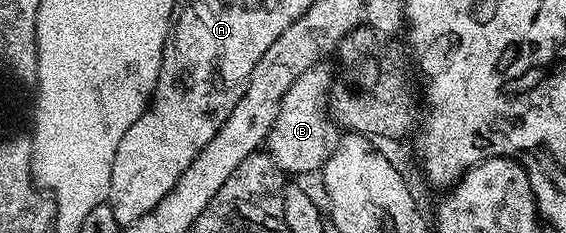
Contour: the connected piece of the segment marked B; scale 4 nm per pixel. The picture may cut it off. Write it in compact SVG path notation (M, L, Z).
M323 64L311 66L292 84L281 100L277 120L267 133L266 153L270 154L284 175L322 171L339 143L341 130L331 119L327 108L333 74L325 67Z

